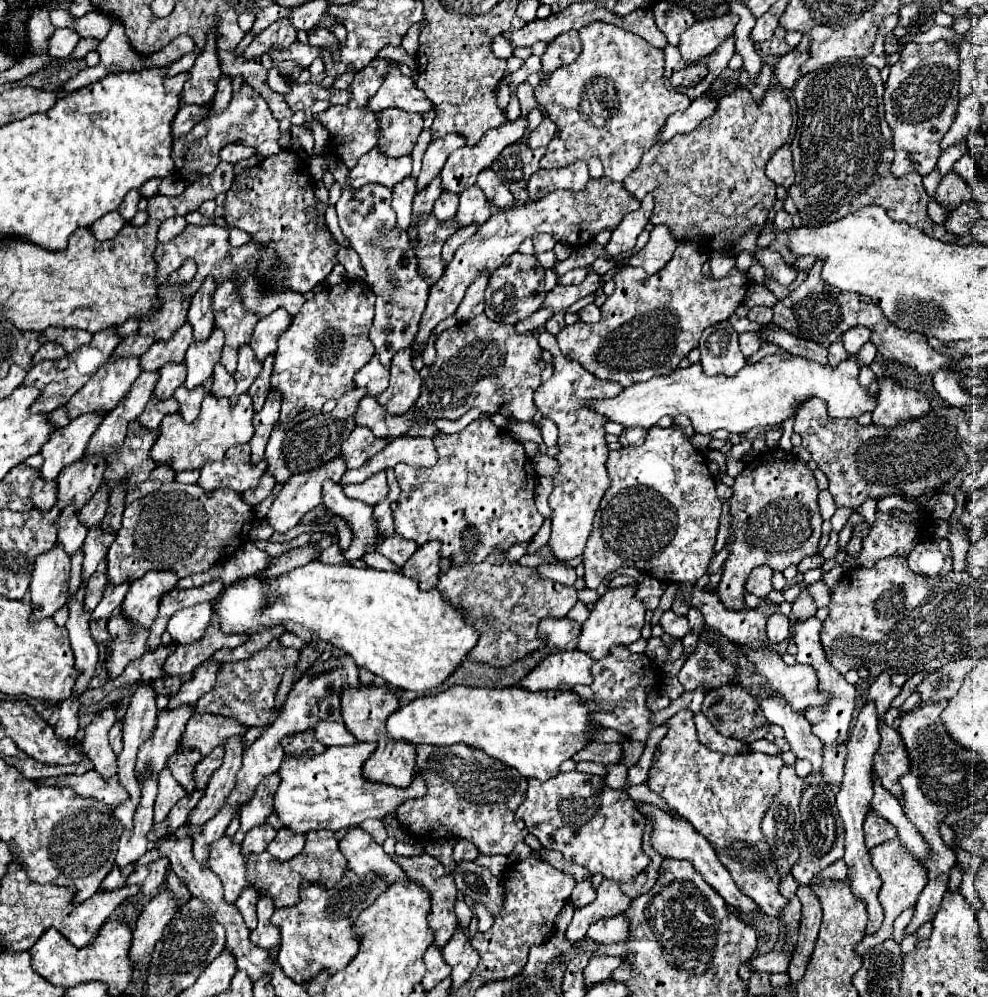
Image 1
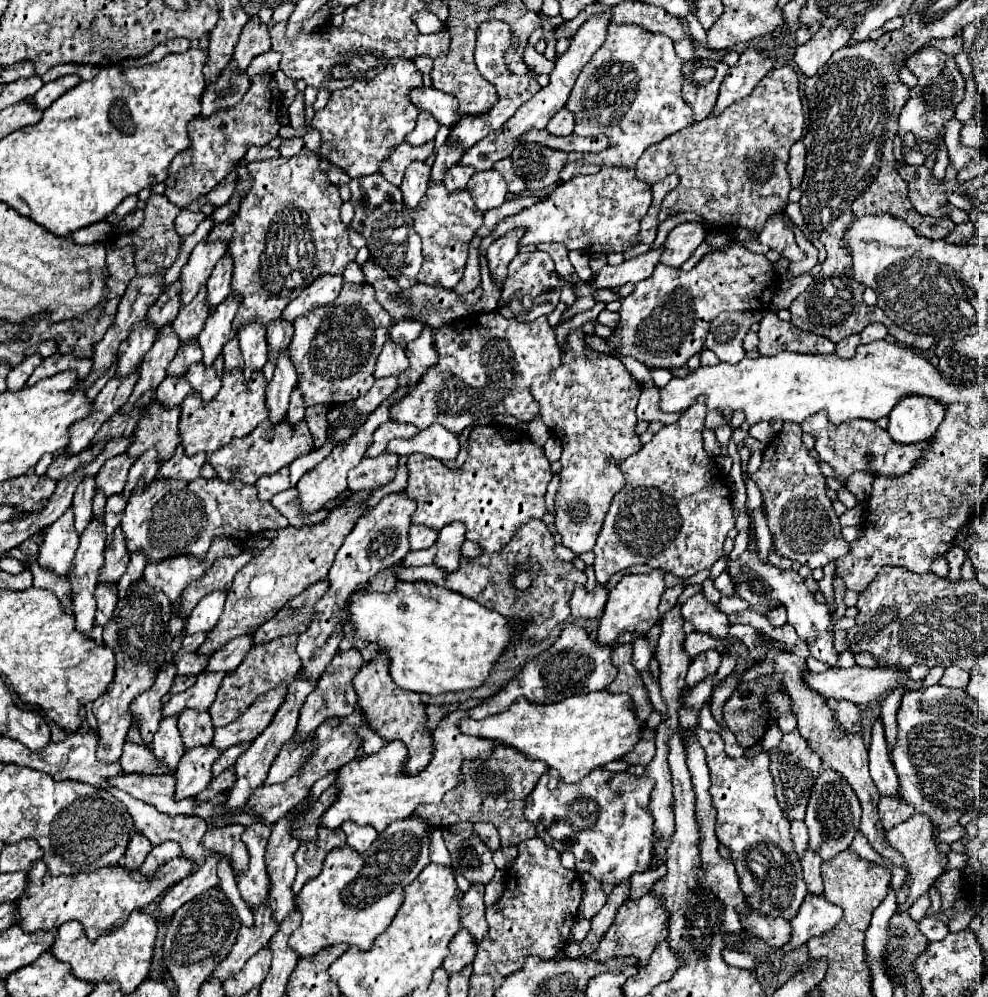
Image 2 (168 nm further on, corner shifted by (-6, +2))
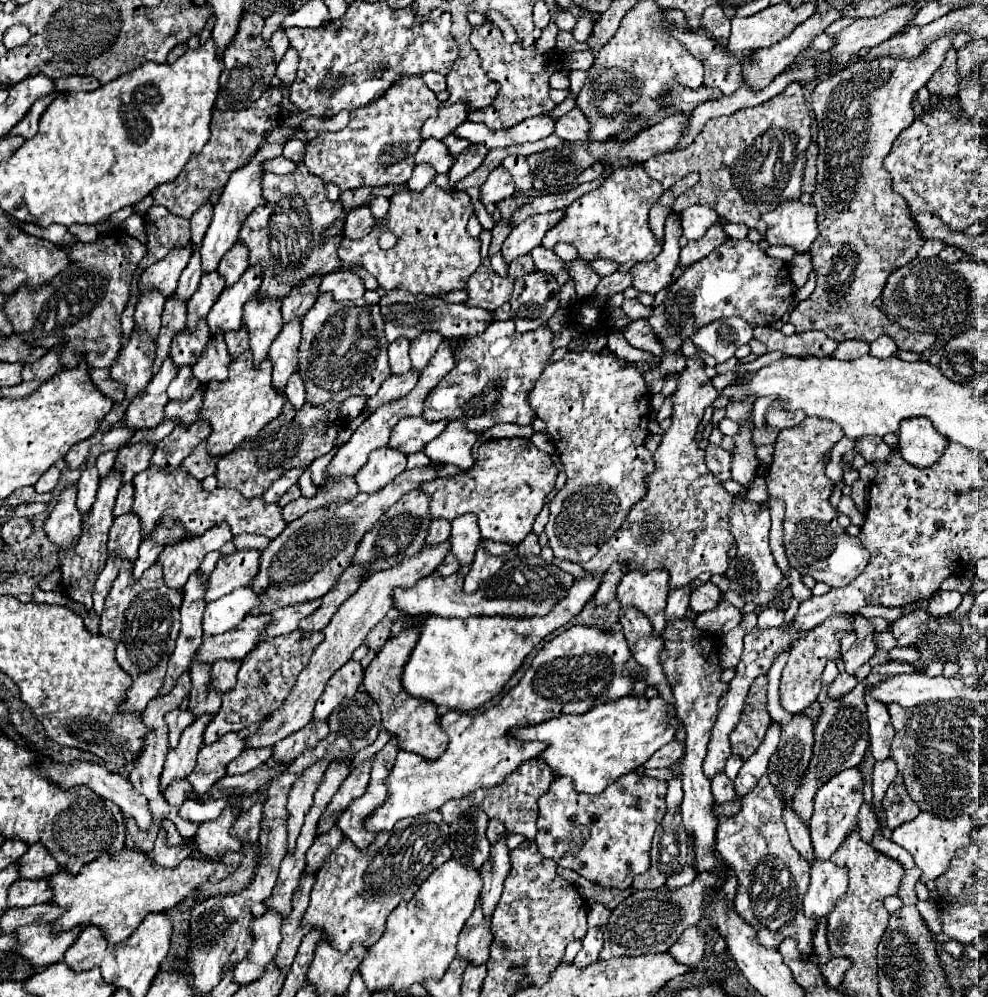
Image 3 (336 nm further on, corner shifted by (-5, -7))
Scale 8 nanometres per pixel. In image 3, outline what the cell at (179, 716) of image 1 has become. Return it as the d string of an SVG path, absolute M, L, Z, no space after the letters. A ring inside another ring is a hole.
M219 660L213 662L213 680L211 686L219 692L231 690L237 680L237 670L241 668L241 660Z

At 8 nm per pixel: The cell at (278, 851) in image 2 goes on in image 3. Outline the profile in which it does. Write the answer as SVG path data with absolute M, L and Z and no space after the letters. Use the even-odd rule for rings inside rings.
M321 760L321 762L315 762L313 766L309 766L299 778L297 782L293 784L291 792L289 792L289 802L287 802L287 812L289 812L289 822L287 822L287 832L289 832L289 848L287 850L293 850L295 842L297 842L297 836L301 832L301 826L303 826L303 820L311 808L311 802L313 802L313 794L315 790L319 788L319 782L323 778L323 772L325 768L329 766L327 760Z

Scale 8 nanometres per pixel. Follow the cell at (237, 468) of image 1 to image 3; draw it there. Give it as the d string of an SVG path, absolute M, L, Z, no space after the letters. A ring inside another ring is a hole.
M329 400L321 406L305 402L299 410L287 402L283 412L273 422L269 422L253 440L243 442L239 448L219 458L215 474L219 488L233 488L245 498L263 496L263 492L287 470L307 468L315 458L325 456L335 446L341 426L341 402Z

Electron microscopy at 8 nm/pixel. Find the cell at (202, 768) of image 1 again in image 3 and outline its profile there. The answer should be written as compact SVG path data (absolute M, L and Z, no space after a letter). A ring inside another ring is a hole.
M247 748L239 758L229 762L227 774L243 774L255 770L261 764L265 764L269 758L271 758L271 748Z

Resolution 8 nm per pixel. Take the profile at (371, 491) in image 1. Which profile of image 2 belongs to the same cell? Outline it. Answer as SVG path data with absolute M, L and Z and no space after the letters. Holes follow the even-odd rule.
M382 453L374 459L362 459L358 467L348 473L350 491L374 491L386 487L398 469L398 457L392 453Z

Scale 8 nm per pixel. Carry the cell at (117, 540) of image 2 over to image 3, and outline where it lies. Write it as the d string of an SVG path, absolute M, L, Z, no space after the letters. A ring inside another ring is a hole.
M133 512L119 516L109 532L109 556L117 554L123 560L137 560L137 550L143 542L141 518Z

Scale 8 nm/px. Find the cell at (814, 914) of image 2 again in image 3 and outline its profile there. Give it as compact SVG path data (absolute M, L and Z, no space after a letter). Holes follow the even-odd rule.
M813 858L809 878L809 890L803 900L805 910L807 916L821 920L821 916L827 916L833 910L835 900L847 890L847 868L837 866L831 860Z

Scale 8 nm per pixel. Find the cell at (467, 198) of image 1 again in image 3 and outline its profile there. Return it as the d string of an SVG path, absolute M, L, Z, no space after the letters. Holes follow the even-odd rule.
M503 166L495 168L489 174L489 178L487 178L487 182L483 184L483 190L481 190L483 204L499 204L503 198L509 198L513 194L515 194L513 178Z

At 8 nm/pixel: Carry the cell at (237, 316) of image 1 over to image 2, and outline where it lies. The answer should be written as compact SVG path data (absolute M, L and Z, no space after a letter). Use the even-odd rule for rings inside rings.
M304 147L294 157L278 157L250 163L246 165L246 169L250 175L250 191L240 199L240 207L230 221L236 231L232 237L232 245L228 247L228 253L234 259L232 293L240 297L240 307L232 321L234 331L252 321L268 325L270 321L278 319L284 305L298 297L298 293L302 293L312 281L316 281L316 277L342 275L344 267L356 257L356 249L348 241L346 225L340 221L338 215L342 205L338 189L318 167L318 157L312 151Z

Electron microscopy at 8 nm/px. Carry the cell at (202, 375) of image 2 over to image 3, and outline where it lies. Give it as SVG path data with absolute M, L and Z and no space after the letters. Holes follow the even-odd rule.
M215 332L213 336L215 338L209 338L207 346L203 348L199 362L195 362L195 366L193 366L193 374L199 382L225 380L227 378L231 356L229 356L223 332Z

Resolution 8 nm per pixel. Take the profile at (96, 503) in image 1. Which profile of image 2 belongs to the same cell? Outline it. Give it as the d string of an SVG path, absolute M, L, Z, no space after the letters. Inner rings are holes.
M116 455L108 459L96 475L96 491L102 491L106 497L122 493L132 463L134 461L126 455Z

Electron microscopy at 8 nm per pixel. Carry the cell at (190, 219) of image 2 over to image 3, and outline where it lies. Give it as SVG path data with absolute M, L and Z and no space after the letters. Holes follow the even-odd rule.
M207 202L191 216L191 240L193 240L195 248L199 248L203 236L207 232L207 226L211 224L211 214L213 214L213 204Z

